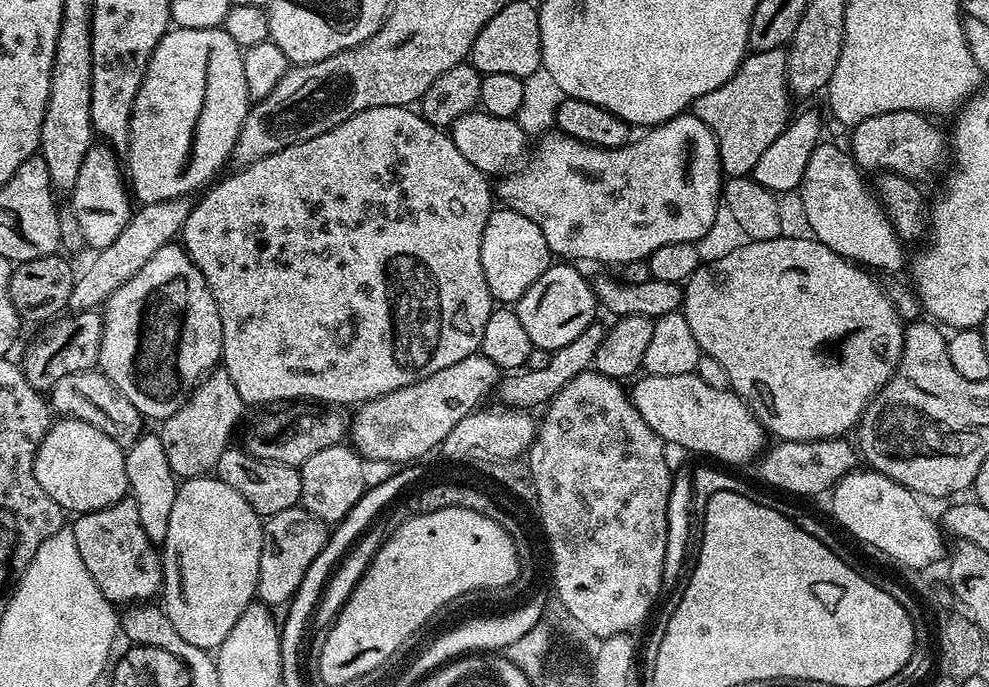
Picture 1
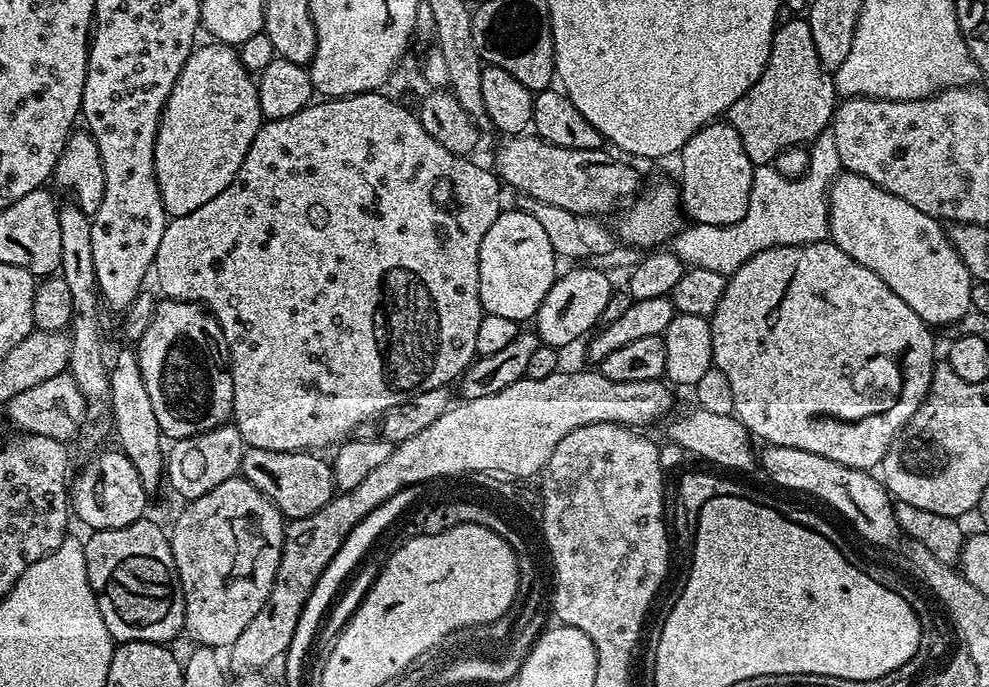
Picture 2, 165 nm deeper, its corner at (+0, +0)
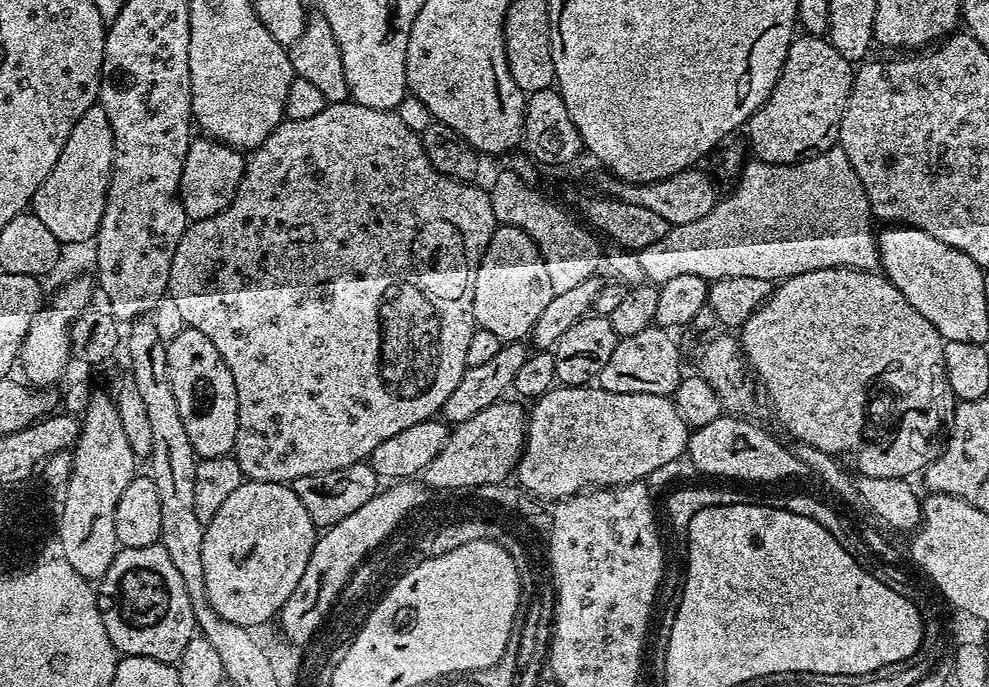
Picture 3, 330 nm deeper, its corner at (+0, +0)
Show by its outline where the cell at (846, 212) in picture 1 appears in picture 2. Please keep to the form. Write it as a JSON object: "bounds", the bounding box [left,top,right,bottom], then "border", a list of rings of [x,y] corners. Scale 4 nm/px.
{"bounds":[828,170,973,326],"border":[[[844,170],[832,181],[828,189],[828,234],[831,243],[850,254],[854,262],[878,274],[925,324],[952,326],[973,311],[972,275],[958,258],[941,221],[914,210],[902,198],[894,198],[870,178]]]}

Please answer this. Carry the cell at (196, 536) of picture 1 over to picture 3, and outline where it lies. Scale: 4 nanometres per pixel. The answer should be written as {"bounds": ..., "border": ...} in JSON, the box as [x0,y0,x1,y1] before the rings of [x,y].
{"bounds":[202,479,317,630],"border":[[[245,479],[238,486],[238,490],[234,490],[234,494],[230,494],[230,498],[226,498],[226,502],[222,502],[218,514],[214,514],[214,518],[204,530],[202,568],[206,570],[206,594],[210,598],[210,606],[214,606],[214,610],[218,614],[222,614],[222,618],[226,618],[226,622],[238,622],[238,626],[249,630],[255,629],[255,624],[266,623],[271,616],[273,619],[286,602],[286,598],[290,598],[290,594],[294,594],[294,586],[298,586],[302,573],[306,570],[306,562],[310,562],[310,554],[316,545],[317,535],[316,523],[312,521],[310,514],[306,514],[306,506],[302,506],[302,502],[298,502],[298,494],[294,494],[291,486]]]}

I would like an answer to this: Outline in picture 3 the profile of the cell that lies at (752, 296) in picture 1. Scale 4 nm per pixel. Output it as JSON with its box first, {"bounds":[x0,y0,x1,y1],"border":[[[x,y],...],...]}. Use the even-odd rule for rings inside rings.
{"bounds":[738,268,958,478],"border":[[[831,268],[810,270],[810,274],[794,274],[794,278],[775,285],[768,301],[746,320],[743,328],[739,329],[738,341],[751,375],[758,381],[761,389],[764,387],[764,392],[768,395],[781,426],[793,436],[794,441],[817,447],[818,450],[839,458],[853,473],[870,478],[912,478],[915,472],[916,475],[923,473],[924,469],[940,456],[942,434],[949,431],[952,415],[958,403],[946,378],[944,361],[946,341],[938,334],[938,330],[934,330],[934,326],[930,326],[930,322],[926,322],[926,318],[922,318],[922,314],[918,314],[918,310],[914,310],[914,306],[910,306],[910,302],[906,302],[906,298],[888,281],[888,277],[879,271],[863,272],[857,268]],[[879,424],[888,427],[884,432],[888,440],[872,440],[871,434],[868,433],[874,431]]]}

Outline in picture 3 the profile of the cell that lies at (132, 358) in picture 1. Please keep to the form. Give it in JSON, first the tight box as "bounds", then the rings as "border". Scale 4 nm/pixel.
{"bounds":[167,326,238,458],"border":[[[186,326],[182,334],[167,341],[167,345],[170,382],[174,386],[174,398],[178,398],[178,414],[182,414],[182,426],[186,426],[186,434],[190,434],[192,449],[200,458],[229,455],[235,449],[238,434],[238,390],[234,390],[234,374],[230,374],[214,342],[210,342],[210,338],[198,330]]]}

